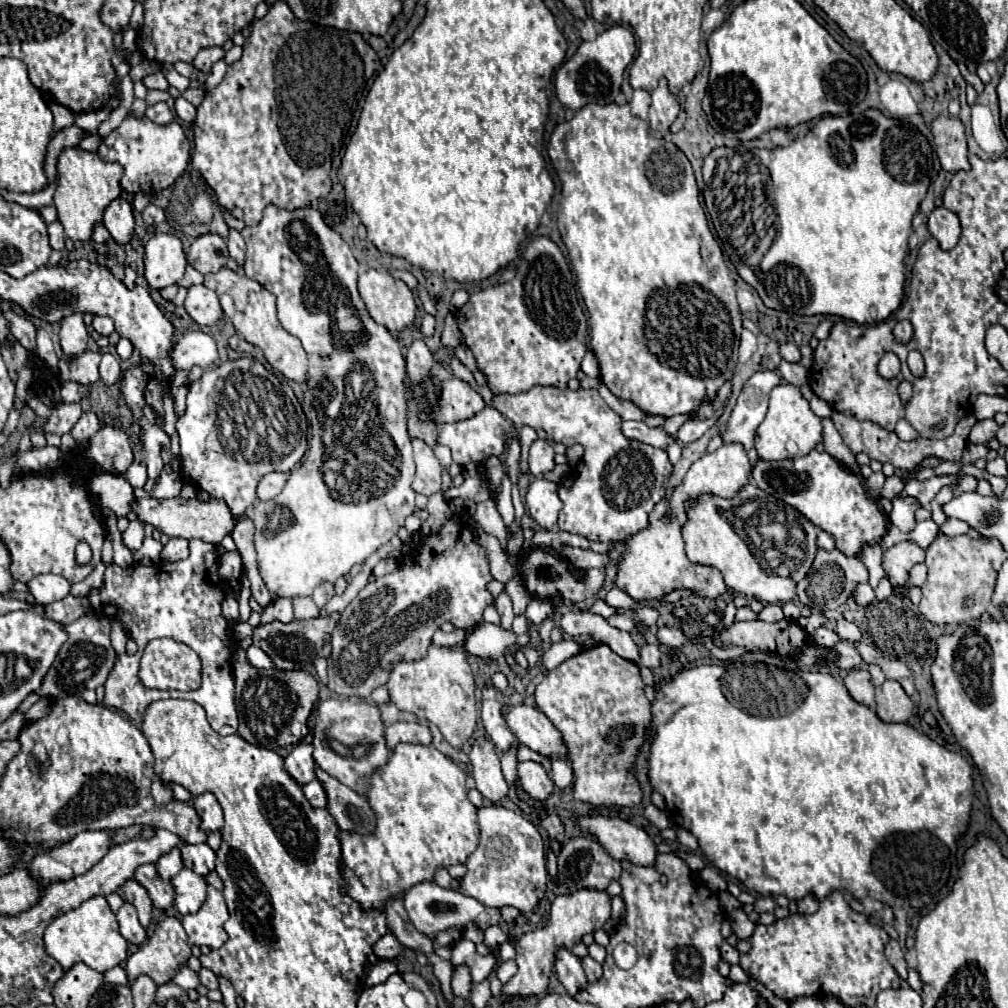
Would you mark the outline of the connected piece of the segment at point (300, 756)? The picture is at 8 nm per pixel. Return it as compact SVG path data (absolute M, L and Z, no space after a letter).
M300 743L296 749L284 759L284 767L290 773L290 777L304 785L314 779L314 759L312 759L312 745Z

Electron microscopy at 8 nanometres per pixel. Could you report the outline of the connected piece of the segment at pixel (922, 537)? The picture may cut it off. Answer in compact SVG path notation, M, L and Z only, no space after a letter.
M926 519L916 523L914 531L910 531L910 541L914 541L922 549L928 549L930 543L938 539L938 535L940 535L940 525L936 525L932 519Z

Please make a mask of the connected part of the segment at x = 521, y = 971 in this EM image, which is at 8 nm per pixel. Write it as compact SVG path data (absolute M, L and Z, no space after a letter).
M584 887L582 891L574 891L570 895L558 895L552 903L550 925L542 931L528 931L516 941L516 965L518 973L502 987L504 995L538 995L548 987L550 971L554 969L554 951L556 947L570 949L576 941L586 933L594 933L602 929L606 919L610 917L610 895L606 891L594 891L592 887Z

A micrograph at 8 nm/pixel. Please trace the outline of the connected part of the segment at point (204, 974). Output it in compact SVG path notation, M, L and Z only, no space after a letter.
M200 969L200 973L198 973L198 977L200 977L200 983L206 987L206 989L218 989L218 977L210 971L210 969Z

